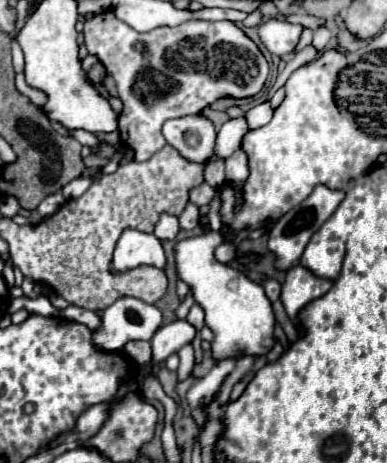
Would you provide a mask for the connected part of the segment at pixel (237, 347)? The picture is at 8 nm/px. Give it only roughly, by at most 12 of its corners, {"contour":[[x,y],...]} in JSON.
{"contour":[[230,224],[176,244],[212,354],[264,354],[264,288],[214,258]]}

